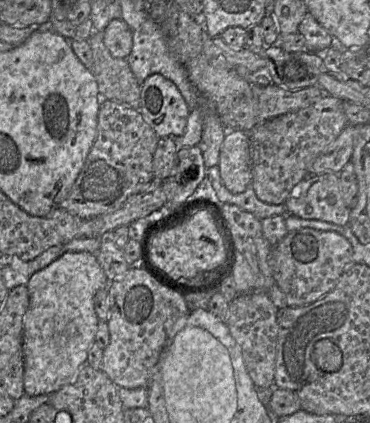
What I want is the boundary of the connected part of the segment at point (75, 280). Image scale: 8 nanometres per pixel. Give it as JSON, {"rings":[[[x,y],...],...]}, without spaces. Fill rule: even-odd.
{"rings":[[[66,252],[30,277],[26,285],[29,305],[24,314],[22,332],[25,394],[51,395],[75,380],[80,368],[87,363],[88,350],[95,342],[99,325],[94,309],[94,296],[98,290],[108,287],[109,283],[96,254],[89,252]]]}

